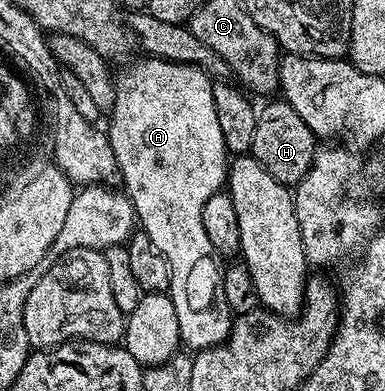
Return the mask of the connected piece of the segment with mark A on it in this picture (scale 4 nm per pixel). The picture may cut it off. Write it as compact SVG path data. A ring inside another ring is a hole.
M156 56L142 59L133 61L120 76L118 73L114 77L115 101L109 109L111 125L105 128L107 140L117 158L125 195L135 207L138 227L149 234L171 271L169 295L177 310L180 341L191 350L216 348L231 332L233 315L223 289L224 269L219 266L220 257L215 255L209 234L205 234L203 221L209 198L224 191L229 167L225 138L221 138L221 126L217 123L217 106L213 106L215 84L212 77L192 64L173 64Z

